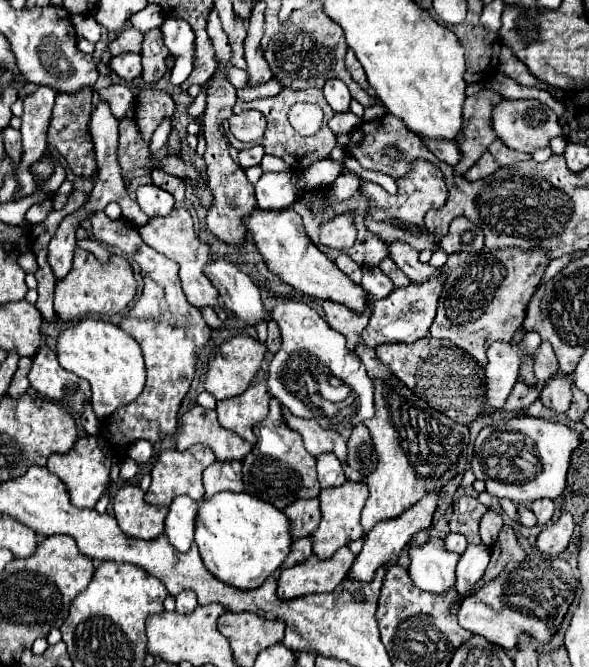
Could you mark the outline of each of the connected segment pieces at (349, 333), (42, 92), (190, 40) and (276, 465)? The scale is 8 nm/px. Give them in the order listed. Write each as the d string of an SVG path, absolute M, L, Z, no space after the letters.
M324 301L324 313L326 313L326 321L328 325L342 333L346 337L346 347L350 351L354 351L354 347L358 345L358 341L362 339L362 331L368 325L370 319L370 311L372 311L372 303L366 305L364 313L354 313L350 309L346 309L344 305L336 303L336 301Z
M38 87L34 93L24 97L24 113L22 113L22 145L24 159L28 165L40 159L46 149L46 131L52 117L56 91L52 87Z
M166 19L162 23L164 33L164 45L170 49L170 55L174 57L172 67L172 83L182 85L188 75L194 69L196 61L196 43L194 43L194 31L184 19Z
M270 399L270 413L254 427L254 433L258 437L254 451L248 455L248 459L242 461L246 493L272 503L278 509L286 509L288 503L294 503L296 499L308 499L320 493L316 477L316 457L304 451L302 435L298 431L292 431L284 423L282 405L276 399Z

